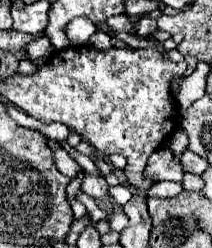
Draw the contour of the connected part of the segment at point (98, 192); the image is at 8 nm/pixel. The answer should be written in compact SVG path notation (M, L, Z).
M86 173L84 183L82 183L82 191L84 191L86 195L90 195L90 197L96 199L96 201L108 199L108 189L110 189L110 185L106 183L104 177L92 177L92 175Z

